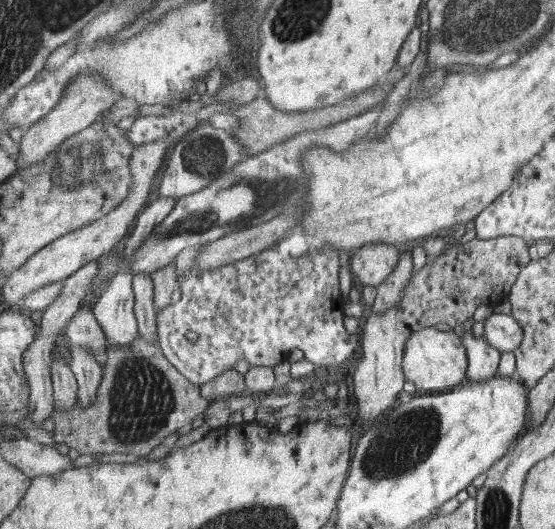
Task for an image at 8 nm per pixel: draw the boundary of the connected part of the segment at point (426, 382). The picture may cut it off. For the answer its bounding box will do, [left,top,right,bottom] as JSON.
[403,328,469,392]

